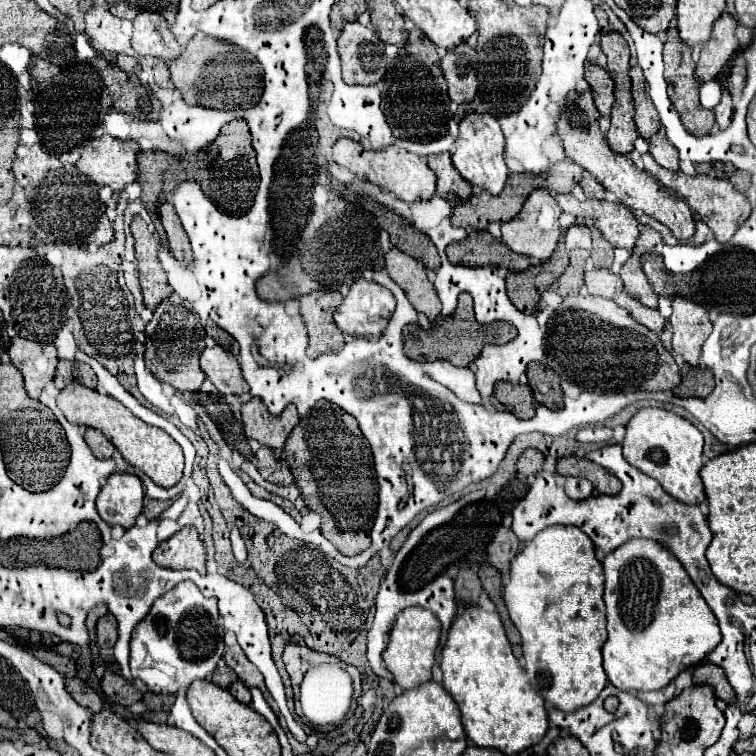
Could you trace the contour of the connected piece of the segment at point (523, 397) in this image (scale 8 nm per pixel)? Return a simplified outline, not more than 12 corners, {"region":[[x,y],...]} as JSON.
{"region":[[500,381],[494,397],[518,419],[532,419],[528,385]]}

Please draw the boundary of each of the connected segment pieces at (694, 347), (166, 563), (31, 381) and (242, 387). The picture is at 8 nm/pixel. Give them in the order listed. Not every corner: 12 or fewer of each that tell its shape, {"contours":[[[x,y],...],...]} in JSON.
{"contours":[[[688,299],[672,301],[672,347],[698,365],[712,331],[708,311]],[[194,527],[154,549],[166,569],[206,573],[206,549]],[[14,337],[8,349],[26,391],[38,399],[54,379],[54,343]],[[220,345],[200,367],[220,393],[248,393],[236,357]]]}

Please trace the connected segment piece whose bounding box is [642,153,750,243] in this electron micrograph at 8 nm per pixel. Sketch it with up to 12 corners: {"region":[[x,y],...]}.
{"region":[[642,155],[646,171],[682,197],[720,243],[750,215],[728,179],[684,175]]}

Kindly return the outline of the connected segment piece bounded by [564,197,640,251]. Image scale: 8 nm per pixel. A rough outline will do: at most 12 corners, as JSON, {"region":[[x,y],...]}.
{"region":[[564,199],[578,223],[632,249],[638,221],[622,203]]}

